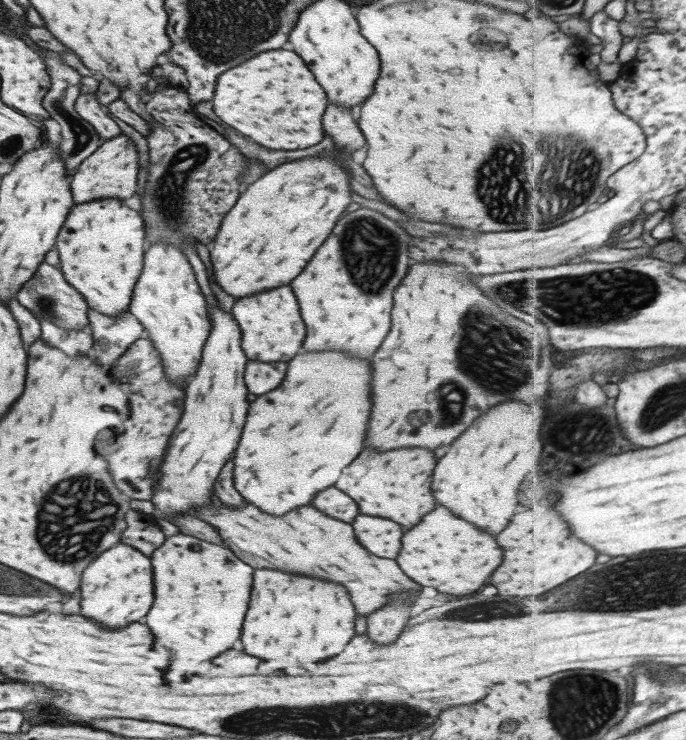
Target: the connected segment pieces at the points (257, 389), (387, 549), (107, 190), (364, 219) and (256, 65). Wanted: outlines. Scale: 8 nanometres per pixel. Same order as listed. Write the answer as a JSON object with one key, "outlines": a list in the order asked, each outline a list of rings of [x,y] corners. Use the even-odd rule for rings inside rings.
{"outlines":[[[[249,359],[243,372],[243,382],[246,390],[257,397],[273,390],[283,376],[285,362],[259,362]]],[[[357,514],[350,522],[357,542],[379,558],[394,559],[400,549],[402,526],[387,520]]],[[[119,133],[116,137],[101,141],[100,145],[83,159],[70,176],[70,191],[73,197],[72,204],[81,204],[104,198],[127,200],[137,189],[137,150],[131,139]]],[[[359,207],[337,220],[329,238],[291,282],[307,328],[303,340],[307,352],[343,350],[365,358],[375,352],[389,332],[391,292],[407,270],[409,240],[401,226],[369,208]],[[361,292],[367,298],[361,298]]],[[[267,50],[217,78],[213,112],[227,126],[269,150],[297,150],[323,140],[321,114],[325,102],[325,92],[295,52]]]]}

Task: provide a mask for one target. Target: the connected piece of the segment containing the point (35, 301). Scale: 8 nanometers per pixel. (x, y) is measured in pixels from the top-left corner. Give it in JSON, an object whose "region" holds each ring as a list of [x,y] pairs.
{"region":[[[41,261],[29,280],[26,280],[15,294],[15,299],[21,306],[30,310],[35,318],[45,317],[57,326],[64,329],[87,328],[86,300],[72,286],[69,286],[62,277],[62,272],[57,266],[52,266]]]}

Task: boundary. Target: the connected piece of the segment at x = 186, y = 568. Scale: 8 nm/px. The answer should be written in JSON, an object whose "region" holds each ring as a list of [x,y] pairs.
{"region":[[[181,532],[164,537],[164,541],[149,557],[154,599],[149,612],[146,612],[145,624],[155,636],[155,642],[153,642],[153,658],[155,658],[153,664],[155,666],[142,666],[141,668],[149,668],[149,670],[153,668],[151,670],[153,674],[149,672],[146,675],[177,686],[177,680],[181,680],[183,676],[183,660],[187,664],[185,672],[189,672],[189,676],[195,676],[205,670],[205,664],[209,662],[209,658],[229,650],[233,642],[239,638],[241,620],[250,601],[253,568],[238,559],[227,547],[205,542]]]}

